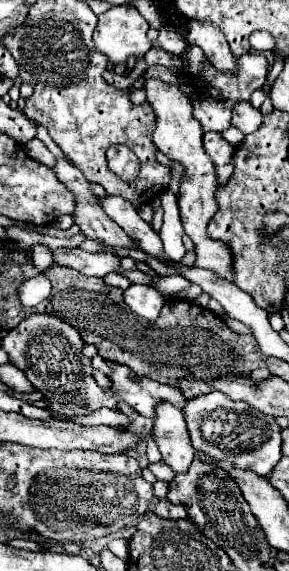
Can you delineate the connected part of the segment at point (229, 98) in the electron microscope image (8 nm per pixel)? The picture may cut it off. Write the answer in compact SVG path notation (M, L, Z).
M252 53L240 55L240 57L236 57L236 65L238 65L236 73L224 73L224 71L218 71L212 63L208 63L204 67L200 67L198 77L192 79L194 117L200 121L204 131L226 131L230 127L232 107L240 101L250 101L252 91L256 91L264 85L268 71L270 71L268 59L264 55L252 55Z

